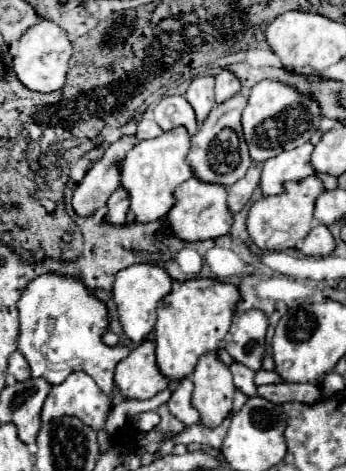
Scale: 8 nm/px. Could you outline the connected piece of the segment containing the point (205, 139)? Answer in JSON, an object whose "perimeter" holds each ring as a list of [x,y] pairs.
{"perimeter":[[[237,93],[237,97],[231,97],[229,101],[225,101],[225,105],[215,105],[209,117],[201,123],[197,135],[191,137],[191,151],[187,155],[187,163],[195,169],[195,177],[199,177],[201,181],[221,183],[229,187],[237,179],[241,179],[251,167],[249,149],[241,133],[241,113],[245,109],[245,101],[247,95]]]}

